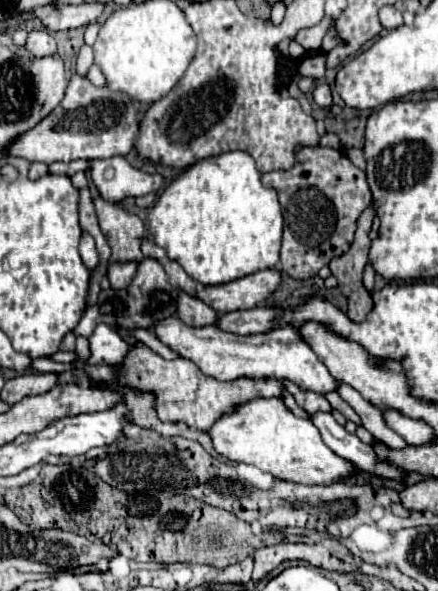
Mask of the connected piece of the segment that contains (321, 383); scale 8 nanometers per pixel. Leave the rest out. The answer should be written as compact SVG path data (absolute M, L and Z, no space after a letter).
M168 318L168 322L160 322L154 326L156 336L182 358L192 360L206 376L216 380L236 380L236 378L274 378L274 380L290 380L300 390L316 392L326 396L328 392L338 390L338 380L332 378L328 368L318 360L312 348L298 336L292 326L284 326L272 330L268 334L256 336L240 336L232 332L224 332L218 326L204 326L204 328L190 328L180 318Z

